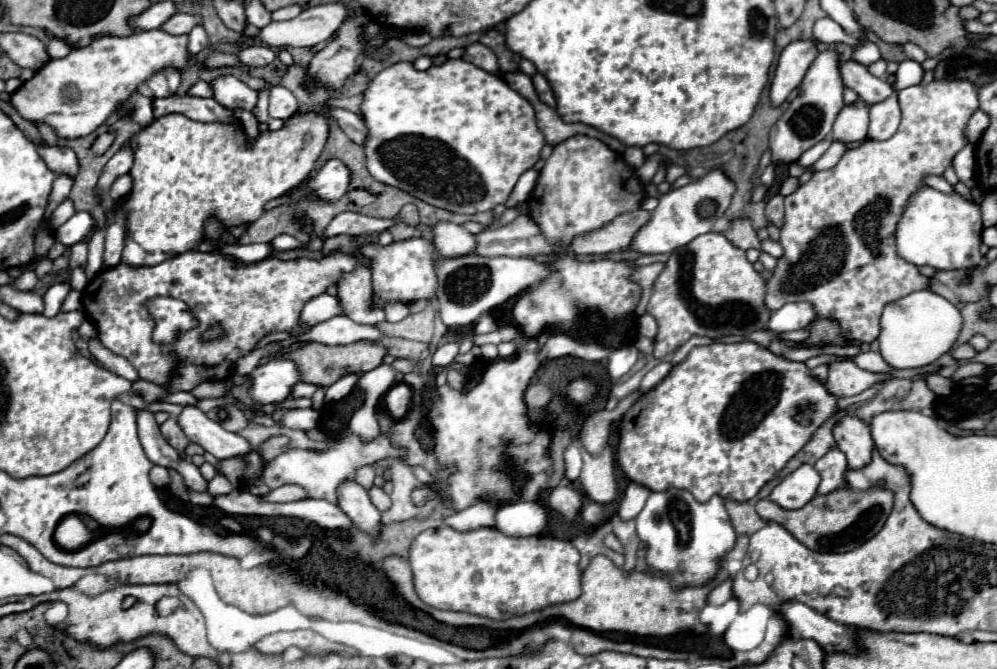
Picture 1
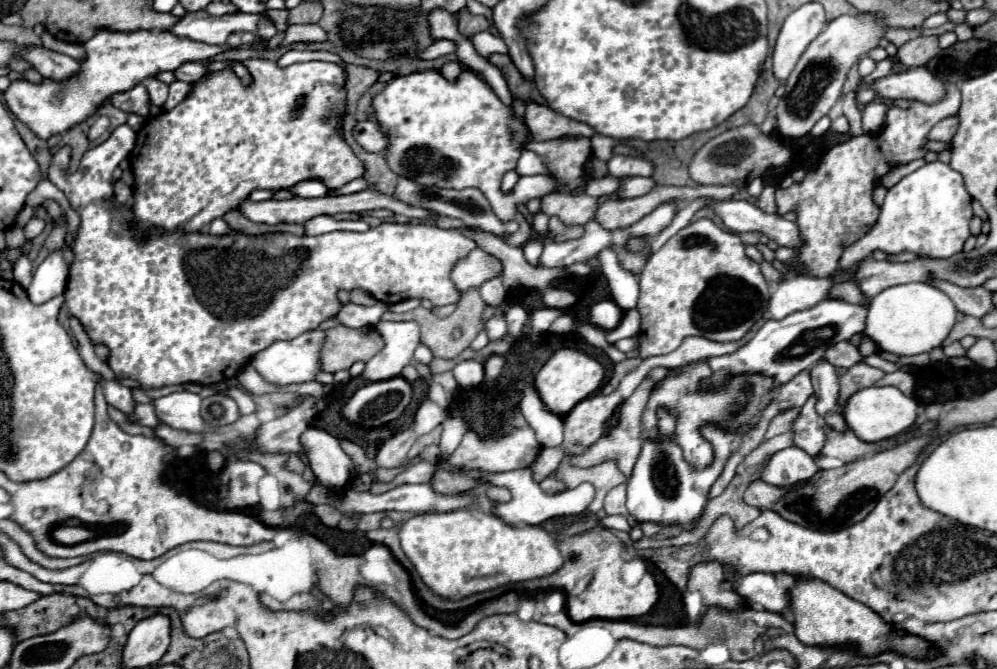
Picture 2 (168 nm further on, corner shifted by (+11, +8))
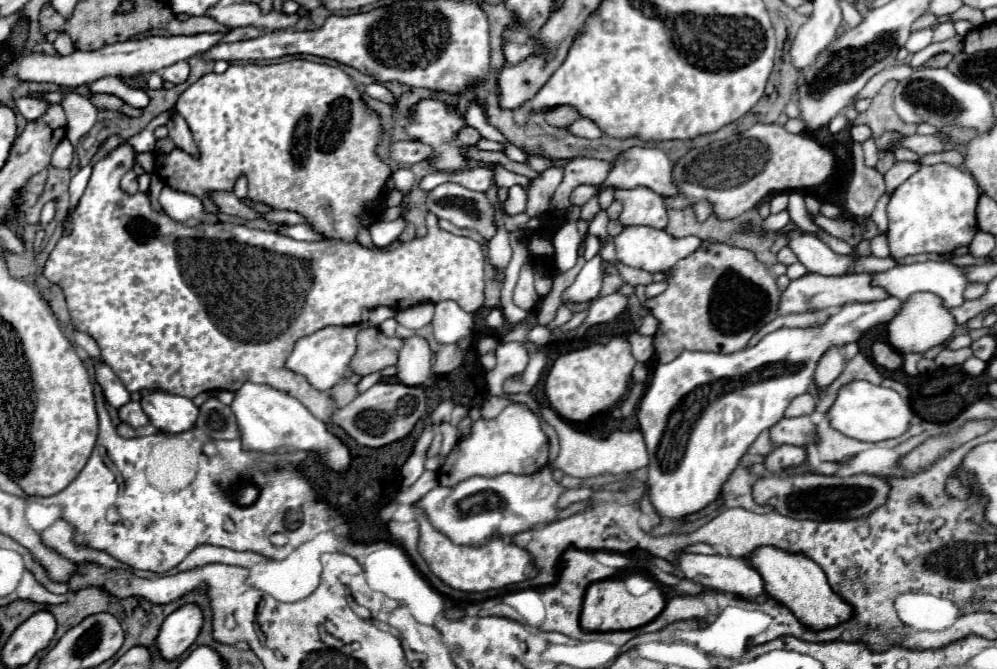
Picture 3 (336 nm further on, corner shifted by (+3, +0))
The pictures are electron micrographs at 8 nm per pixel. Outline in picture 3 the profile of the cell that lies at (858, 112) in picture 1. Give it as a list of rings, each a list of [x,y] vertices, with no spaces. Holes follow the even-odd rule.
[[[856,125],[856,127],[852,127],[852,129],[850,129],[850,135],[852,135],[854,141],[860,141],[860,143],[874,137],[874,135],[872,135],[872,129],[870,129],[868,125]]]

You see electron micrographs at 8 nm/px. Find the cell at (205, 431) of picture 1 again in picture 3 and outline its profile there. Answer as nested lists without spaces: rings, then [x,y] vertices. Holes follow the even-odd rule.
[[[166,391],[142,393],[140,405],[148,415],[150,423],[158,431],[182,433],[194,427],[198,417],[198,407],[182,395],[172,395]]]

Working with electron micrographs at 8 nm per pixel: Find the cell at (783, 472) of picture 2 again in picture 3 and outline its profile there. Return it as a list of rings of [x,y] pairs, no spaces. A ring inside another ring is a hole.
[[[778,445],[774,447],[766,459],[764,465],[770,473],[782,473],[786,467],[796,467],[800,463],[806,461],[806,451],[804,447],[796,447],[796,445]]]

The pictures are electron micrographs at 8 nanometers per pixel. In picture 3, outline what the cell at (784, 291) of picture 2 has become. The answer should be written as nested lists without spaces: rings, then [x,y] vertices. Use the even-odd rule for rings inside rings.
[[[948,163],[920,165],[890,197],[886,207],[888,225],[892,225],[892,257],[918,253],[946,253],[960,245],[970,245],[978,231],[976,203],[980,191],[972,175]]]

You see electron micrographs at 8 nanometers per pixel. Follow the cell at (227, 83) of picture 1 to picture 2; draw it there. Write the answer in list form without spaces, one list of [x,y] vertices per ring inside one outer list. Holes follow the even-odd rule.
[[[184,63],[184,65],[180,65],[174,73],[176,73],[176,79],[178,79],[178,81],[186,81],[186,83],[190,83],[190,85],[196,85],[196,83],[200,83],[210,71],[208,71],[208,67],[202,65],[202,63]]]

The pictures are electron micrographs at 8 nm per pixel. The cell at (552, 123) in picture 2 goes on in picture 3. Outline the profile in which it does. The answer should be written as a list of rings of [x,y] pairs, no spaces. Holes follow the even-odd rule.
[[[578,119],[578,121],[574,121],[570,127],[568,127],[568,131],[572,133],[572,135],[578,135],[578,137],[584,137],[584,139],[598,139],[598,137],[602,137],[602,131],[596,127],[596,123],[592,123],[590,119]]]

